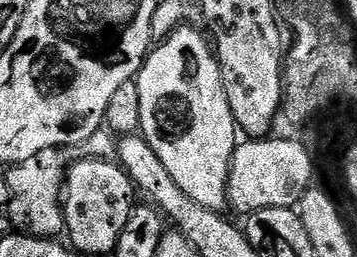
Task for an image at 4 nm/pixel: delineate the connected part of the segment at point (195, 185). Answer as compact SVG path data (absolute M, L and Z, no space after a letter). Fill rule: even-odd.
M180 27L168 37L156 43L147 53L143 69L137 77L141 94L141 126L139 132L143 139L153 146L153 154L161 158L161 166L169 170L173 182L197 202L197 206L205 206L209 210L222 213L228 207L227 183L231 159L235 157L237 147L237 129L235 119L229 110L229 98L225 94L225 86L221 78L219 61L202 32L189 27Z

